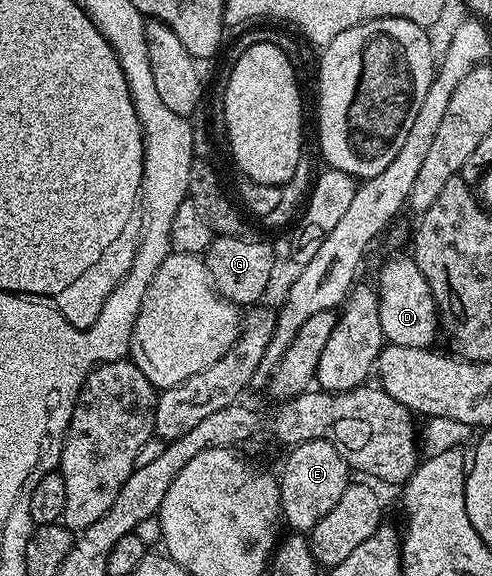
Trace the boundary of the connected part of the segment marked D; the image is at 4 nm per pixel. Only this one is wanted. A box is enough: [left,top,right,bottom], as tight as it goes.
[374,253,441,349]

